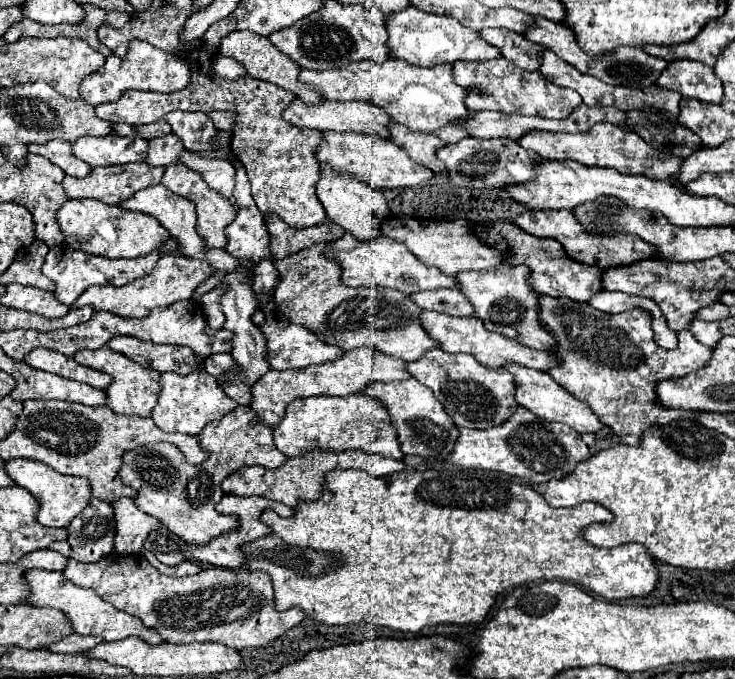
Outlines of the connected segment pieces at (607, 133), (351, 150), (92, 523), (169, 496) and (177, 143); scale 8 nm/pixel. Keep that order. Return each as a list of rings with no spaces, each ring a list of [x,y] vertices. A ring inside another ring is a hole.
[[[596,123],[590,127],[590,131],[570,135],[570,133],[552,133],[552,131],[530,131],[530,135],[522,135],[518,141],[520,147],[526,147],[530,151],[536,151],[544,159],[572,159],[584,165],[600,165],[600,167],[612,167],[618,169],[620,173],[640,173],[650,179],[670,179],[678,177],[678,169],[682,159],[656,151],[646,141],[632,133],[624,131],[622,127],[614,127],[612,123]]]
[[[322,133],[322,143],[316,147],[316,159],[324,165],[334,167],[342,173],[352,173],[358,179],[366,181],[372,189],[398,189],[398,187],[414,187],[422,181],[428,181],[434,173],[420,163],[414,163],[406,151],[396,147],[390,139],[382,139],[366,133]]]
[[[92,497],[88,507],[76,515],[66,529],[68,543],[72,547],[72,559],[92,563],[104,555],[110,555],[114,539],[112,505]]]
[[[238,405],[232,413],[224,415],[218,421],[210,421],[202,433],[198,435],[202,449],[210,451],[210,459],[194,467],[186,463],[186,457],[172,443],[150,443],[146,447],[138,447],[134,451],[126,451],[122,455],[122,467],[118,477],[134,487],[136,497],[134,503],[144,513],[156,517],[166,529],[180,535],[186,543],[208,543],[220,533],[238,527],[238,519],[234,515],[220,515],[214,507],[224,495],[220,483],[236,469],[244,465],[262,465],[262,467],[280,467],[286,461],[274,441],[272,429],[266,427],[250,407]],[[148,449],[148,451],[144,451]],[[144,461],[144,463],[140,463]]]
[[[170,133],[164,137],[154,137],[148,141],[148,153],[146,153],[146,163],[148,165],[156,165],[156,167],[166,167],[172,165],[176,161],[180,161],[180,151],[186,149],[182,145],[182,139],[178,139],[178,135]]]

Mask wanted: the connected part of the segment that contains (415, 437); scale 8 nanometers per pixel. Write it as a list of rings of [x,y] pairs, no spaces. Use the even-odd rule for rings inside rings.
[[[414,377],[406,381],[390,381],[390,383],[368,383],[364,395],[376,397],[382,401],[386,411],[392,415],[392,423],[398,433],[398,443],[402,453],[418,455],[424,459],[442,459],[454,447],[458,437],[458,429],[440,405],[440,401],[432,395],[430,389],[420,385]]]

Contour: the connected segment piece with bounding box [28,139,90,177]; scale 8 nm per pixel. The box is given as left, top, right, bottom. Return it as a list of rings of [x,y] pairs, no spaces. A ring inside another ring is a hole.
[[[56,139],[56,141],[44,143],[44,145],[30,145],[28,151],[46,157],[46,159],[52,161],[54,165],[58,165],[66,175],[86,177],[86,175],[90,173],[90,165],[86,165],[86,163],[80,161],[80,159],[76,159],[76,157],[72,155],[72,145],[66,143],[66,141],[58,141],[58,139]]]

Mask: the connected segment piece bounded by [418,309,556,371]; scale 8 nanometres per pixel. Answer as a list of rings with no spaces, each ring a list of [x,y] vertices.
[[[422,311],[422,315],[418,317],[418,321],[422,323],[422,329],[428,331],[428,335],[438,343],[438,347],[446,353],[468,353],[474,359],[478,359],[478,363],[498,369],[504,367],[504,363],[512,361],[512,363],[520,363],[524,367],[532,367],[538,371],[548,371],[550,367],[554,367],[556,359],[552,359],[548,355],[548,351],[538,351],[538,349],[530,349],[526,345],[520,345],[514,339],[508,339],[504,335],[498,335],[494,331],[488,331],[484,327],[484,323],[478,317],[452,317],[446,313],[438,313],[438,311]]]

